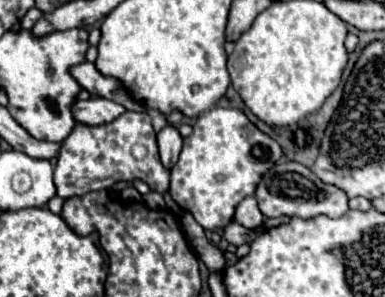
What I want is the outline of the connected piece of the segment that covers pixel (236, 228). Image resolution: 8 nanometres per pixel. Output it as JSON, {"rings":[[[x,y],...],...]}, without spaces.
{"rings":[[[232,221],[232,223],[224,229],[224,239],[226,239],[228,243],[236,245],[236,247],[238,247],[238,245],[244,245],[244,243],[252,243],[256,235],[258,235],[258,233],[256,233],[254,229],[246,229],[246,227],[238,225],[236,221]]]}

